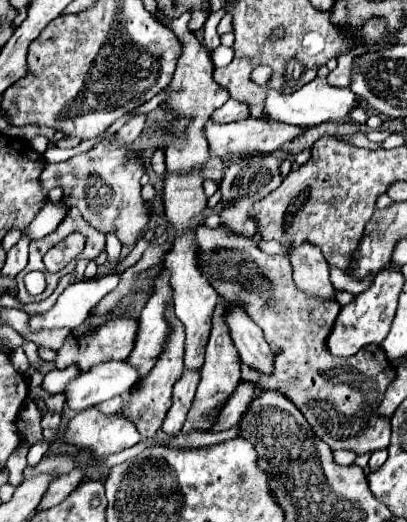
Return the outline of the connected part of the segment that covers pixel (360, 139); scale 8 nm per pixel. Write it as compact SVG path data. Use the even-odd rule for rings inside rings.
M357 133L351 136L344 135L344 136L338 136L340 139L344 139L344 141L350 141L353 145L356 145L356 147L364 147L369 148L371 150L378 150L381 148L379 143L374 143L369 141L364 133Z

